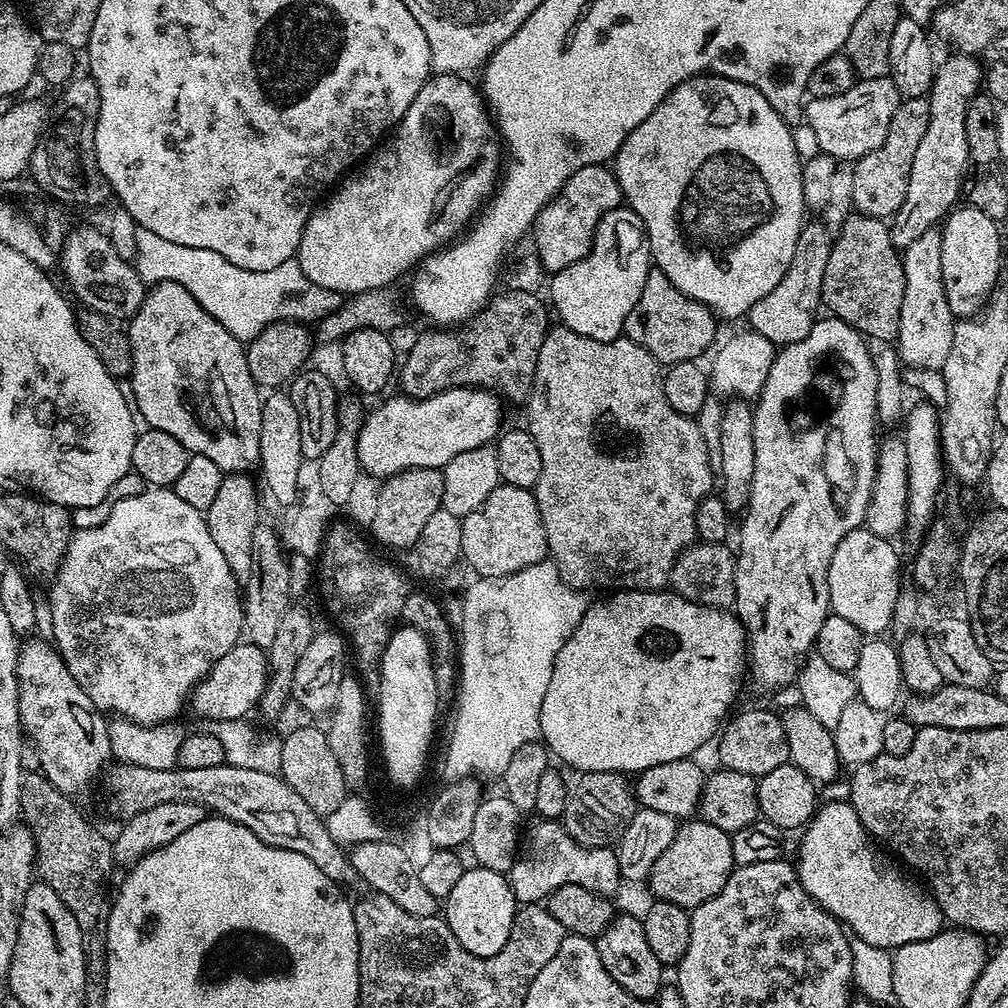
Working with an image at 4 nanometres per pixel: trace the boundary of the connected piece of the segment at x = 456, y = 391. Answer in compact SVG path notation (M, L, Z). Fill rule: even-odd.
M451 388L442 394L434 394L428 400L414 400L410 396L397 394L389 398L385 404L380 404L372 413L363 417L363 424L357 436L357 454L361 469L365 473L377 476L377 481L383 482L399 472L411 468L443 469L450 458L458 458L465 450L474 450L483 444L491 445L501 435L500 419L504 412L500 409L501 397L496 393L482 388Z

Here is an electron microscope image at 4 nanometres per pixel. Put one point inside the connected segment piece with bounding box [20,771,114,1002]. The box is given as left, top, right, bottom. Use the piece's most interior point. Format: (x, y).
(72, 857)

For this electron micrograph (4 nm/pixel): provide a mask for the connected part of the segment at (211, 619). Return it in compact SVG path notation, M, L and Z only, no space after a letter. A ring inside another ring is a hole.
M149 487L134 498L122 498L110 510L110 518L102 522L102 526L81 528L73 531L72 541L68 544L66 554L51 581L52 593L47 593L50 611L53 615L54 647L66 662L70 674L74 674L74 682L86 690L86 698L94 702L94 706L113 717L124 717L134 723L154 725L177 719L179 713L186 708L193 688L204 679L204 675L212 669L214 662L222 658L235 644L241 643L244 631L244 601L242 588L235 574L226 566L226 558L222 550L218 550L214 538L210 538L208 521L205 513L194 510L187 502L182 502L171 487Z

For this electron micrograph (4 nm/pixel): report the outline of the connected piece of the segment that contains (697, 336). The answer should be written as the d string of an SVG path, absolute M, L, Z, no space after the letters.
M652 270L646 278L646 286L642 286L642 295L638 297L634 310L626 314L623 335L645 348L661 365L671 366L687 360L699 361L700 355L717 343L716 324L718 317L711 308L682 294L666 274Z

